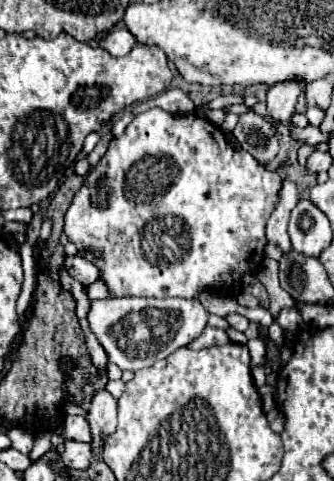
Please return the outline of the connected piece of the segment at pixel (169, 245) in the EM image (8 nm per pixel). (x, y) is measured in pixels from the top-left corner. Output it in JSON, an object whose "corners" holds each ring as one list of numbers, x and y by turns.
{"corners":[[150,109,138,117,132,119,132,123,124,129,124,133,110,141,110,147,106,155,100,159,100,163,94,167,90,175,86,175,84,185,74,195,66,215,64,215,64,233,66,237,78,247,78,251,94,253,94,265,100,271,100,279,106,283,108,291,114,297,126,297,126,295,142,295,142,297,182,297,182,299,194,299,204,289,214,289,226,297,236,297,242,291,242,275,256,273,258,267,264,261,264,247,266,247,266,221,272,215,276,203,278,203,278,191,282,189,282,171,272,171,268,167,262,167,248,151,232,149,220,127,210,123,206,117,198,117,196,113,190,115,170,115,164,109]]}

